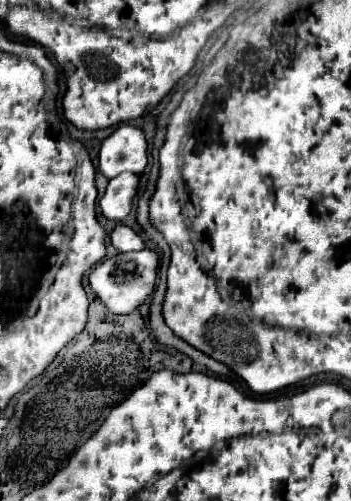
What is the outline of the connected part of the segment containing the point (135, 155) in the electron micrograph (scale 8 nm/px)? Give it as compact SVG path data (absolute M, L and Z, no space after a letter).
M120 126L110 134L100 148L98 154L98 170L106 178L114 178L120 172L142 174L148 164L146 156L146 138L144 132L136 126Z

